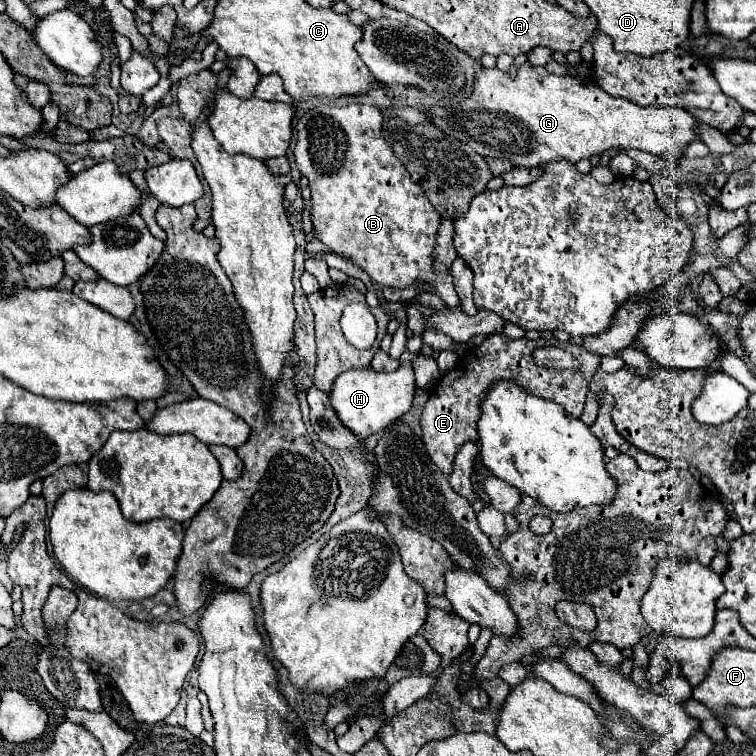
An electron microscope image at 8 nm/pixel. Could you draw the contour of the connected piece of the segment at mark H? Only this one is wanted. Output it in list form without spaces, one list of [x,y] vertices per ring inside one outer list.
[[[406,363],[400,365],[400,369],[394,373],[376,373],[372,369],[346,371],[336,377],[328,397],[340,423],[344,423],[344,427],[348,427],[352,435],[366,441],[370,435],[382,431],[410,409],[414,399],[414,387],[414,371],[412,365]]]

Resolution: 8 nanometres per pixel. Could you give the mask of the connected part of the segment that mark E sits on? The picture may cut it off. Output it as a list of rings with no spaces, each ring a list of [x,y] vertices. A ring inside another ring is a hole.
[[[494,333],[488,337],[480,347],[472,347],[466,355],[462,355],[452,371],[448,371],[430,391],[430,397],[424,405],[422,411],[422,439],[428,449],[430,459],[438,465],[444,475],[452,473],[452,461],[454,455],[458,453],[460,445],[466,441],[476,441],[476,421],[480,415],[480,403],[484,399],[484,393],[488,387],[500,379],[512,379],[518,385],[522,385],[528,393],[544,397],[548,401],[554,401],[562,405],[572,417],[580,417],[584,403],[586,403],[586,393],[588,393],[588,381],[592,379],[594,371],[600,365],[600,357],[592,355],[586,351],[582,345],[572,345],[572,343],[560,343],[556,339],[544,341],[530,341],[526,337],[522,339],[508,339],[506,335]],[[538,347],[562,347],[568,353],[572,353],[580,361],[580,371],[558,371],[558,369],[546,369],[538,367],[532,361],[532,353]]]

